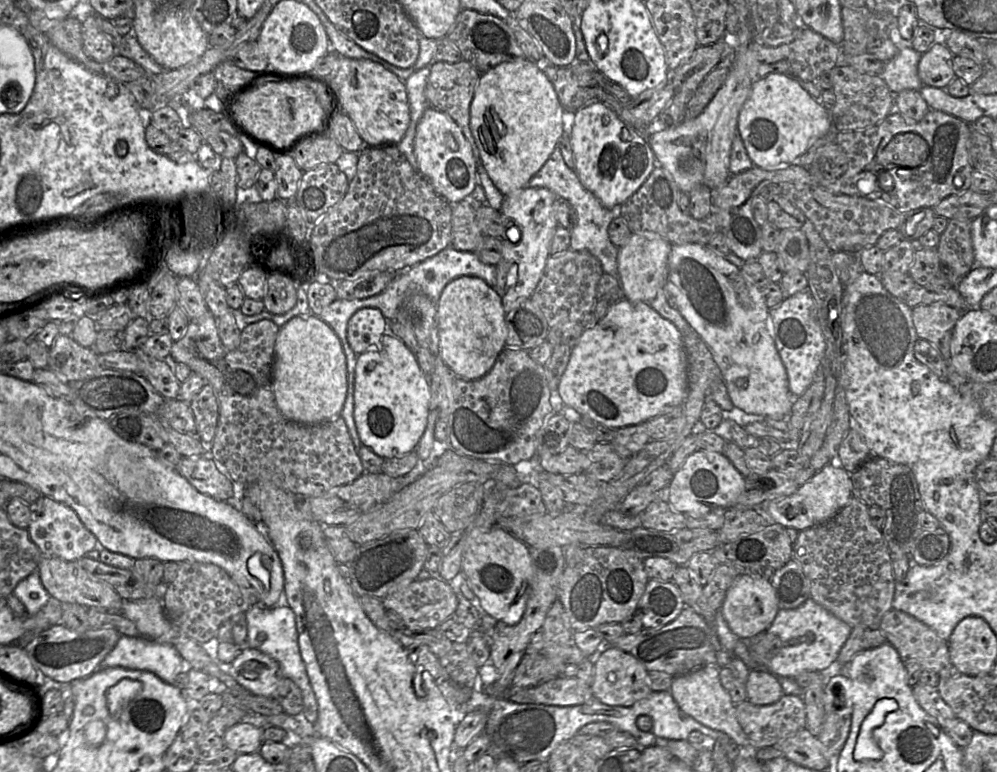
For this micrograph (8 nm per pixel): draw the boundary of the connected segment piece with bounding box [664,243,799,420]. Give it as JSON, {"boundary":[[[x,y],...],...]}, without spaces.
{"boundary":[[[672,245],[664,291],[709,347],[734,407],[748,414],[768,416],[775,420],[790,417],[795,398],[799,396],[793,396],[789,390],[787,373],[775,347],[769,308],[753,279],[707,245]]]}

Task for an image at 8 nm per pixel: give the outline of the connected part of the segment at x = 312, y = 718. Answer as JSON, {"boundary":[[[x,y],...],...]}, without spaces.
{"boundary":[[[260,602],[255,603],[245,612],[248,628],[247,641],[240,648],[255,648],[273,658],[279,664],[284,678],[291,679],[301,690],[303,699],[303,716],[315,725],[318,719],[318,703],[311,687],[305,663],[298,645],[296,618],[293,610],[287,606],[267,607]]]}

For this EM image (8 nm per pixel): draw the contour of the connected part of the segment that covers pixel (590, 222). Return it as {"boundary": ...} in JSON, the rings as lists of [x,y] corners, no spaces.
{"boundary":[[[558,145],[541,169],[525,185],[525,188],[534,187],[544,187],[551,190],[557,197],[566,199],[574,208],[576,223],[570,230],[570,249],[590,252],[600,261],[604,273],[618,277],[619,248],[611,242],[608,236],[608,226],[615,218],[617,209],[606,208],[593,193],[582,185],[576,172],[564,162]]]}

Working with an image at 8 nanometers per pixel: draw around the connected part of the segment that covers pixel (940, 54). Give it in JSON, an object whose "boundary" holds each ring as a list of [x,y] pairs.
{"boundary":[[[933,43],[924,52],[918,64],[918,76],[925,86],[946,88],[956,77],[953,71],[954,55],[945,44]]]}

